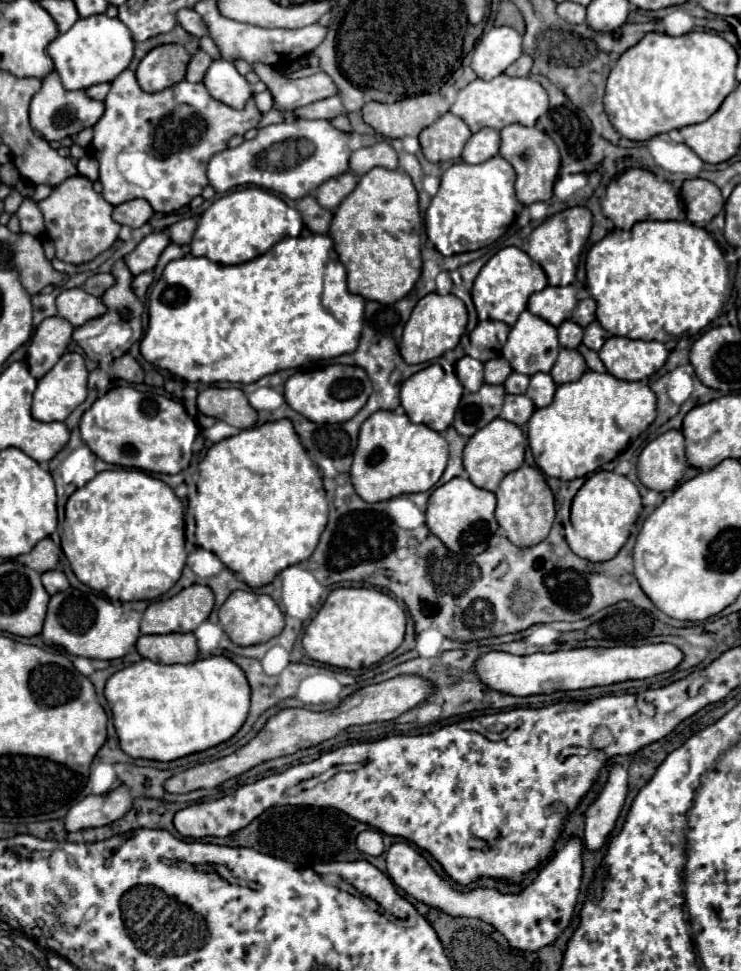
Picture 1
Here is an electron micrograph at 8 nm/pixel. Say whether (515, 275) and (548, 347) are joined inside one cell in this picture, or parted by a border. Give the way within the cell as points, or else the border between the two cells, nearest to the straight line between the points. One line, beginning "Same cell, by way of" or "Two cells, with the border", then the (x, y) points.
Two cells, with the border (511, 326), (514, 326), (516, 324), (516, 321), (518, 320), (520, 313), (523, 313), (525, 310), (527, 310)

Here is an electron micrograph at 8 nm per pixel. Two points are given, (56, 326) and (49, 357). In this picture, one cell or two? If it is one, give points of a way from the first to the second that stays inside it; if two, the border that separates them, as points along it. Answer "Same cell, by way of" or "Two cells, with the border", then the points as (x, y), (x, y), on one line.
Same cell, by way of (49, 338), (44, 347), (50, 356)

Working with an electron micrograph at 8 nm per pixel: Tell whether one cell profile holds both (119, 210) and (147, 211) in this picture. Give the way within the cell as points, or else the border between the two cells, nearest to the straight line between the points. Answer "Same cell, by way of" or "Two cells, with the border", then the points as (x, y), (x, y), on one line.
Same cell, by way of (133, 211)

